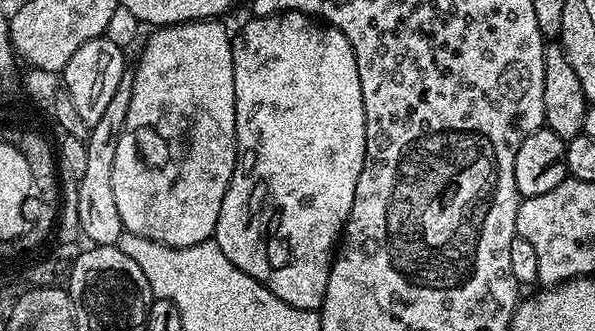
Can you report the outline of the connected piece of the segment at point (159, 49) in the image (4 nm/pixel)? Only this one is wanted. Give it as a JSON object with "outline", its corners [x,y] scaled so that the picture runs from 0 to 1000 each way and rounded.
{"outline":[[[360,54],[321,60],[318,73],[281,73],[267,82],[252,109],[252,124],[239,145],[239,172],[232,181],[232,205],[224,208],[222,308],[215,308],[215,360],[208,366],[208,405],[202,405],[202,429],[195,438],[195,489],[188,489],[188,589],[195,598],[195,634],[202,644],[207,692],[222,707],[235,707],[235,719],[261,725],[291,749],[329,743],[336,731],[355,722],[363,695],[363,671],[370,659],[370,622],[376,622],[376,586],[383,586],[383,562],[390,550],[393,492],[400,474],[397,429],[397,308],[393,305],[393,239],[390,236],[390,118],[388,100]]]}

